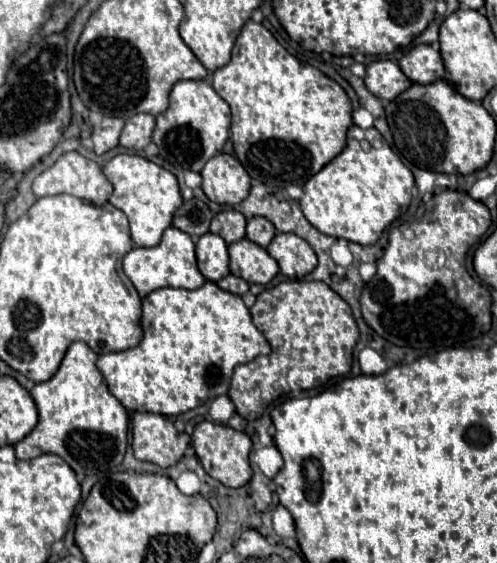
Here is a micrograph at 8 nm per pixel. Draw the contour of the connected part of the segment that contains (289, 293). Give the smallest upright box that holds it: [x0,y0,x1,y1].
[229,280,359,420]

